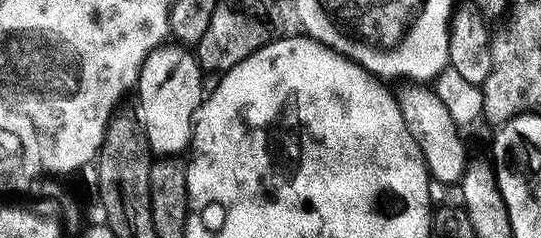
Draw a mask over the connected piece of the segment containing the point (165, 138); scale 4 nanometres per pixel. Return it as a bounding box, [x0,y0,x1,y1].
[136,44,204,156]

